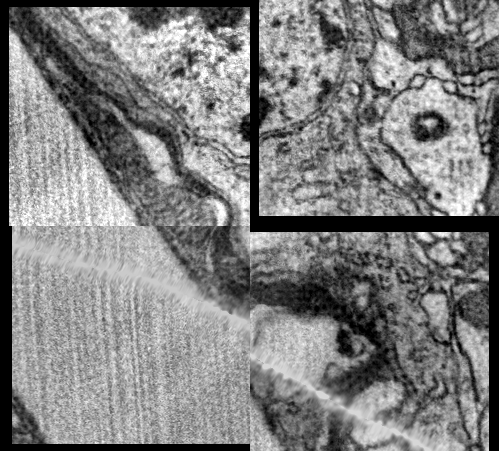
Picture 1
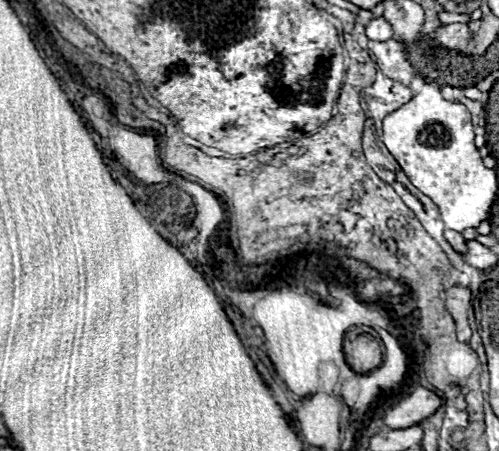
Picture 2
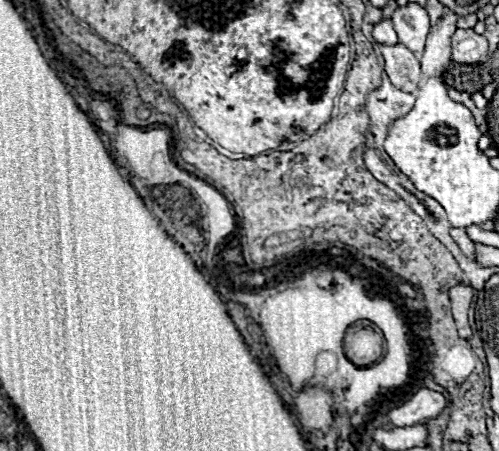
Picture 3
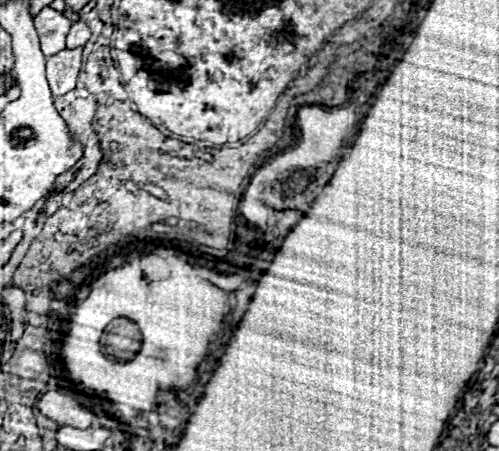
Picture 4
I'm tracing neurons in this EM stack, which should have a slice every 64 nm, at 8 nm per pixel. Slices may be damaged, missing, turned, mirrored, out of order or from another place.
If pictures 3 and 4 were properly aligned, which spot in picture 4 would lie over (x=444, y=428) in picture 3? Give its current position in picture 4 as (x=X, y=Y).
(x=46, y=429)

